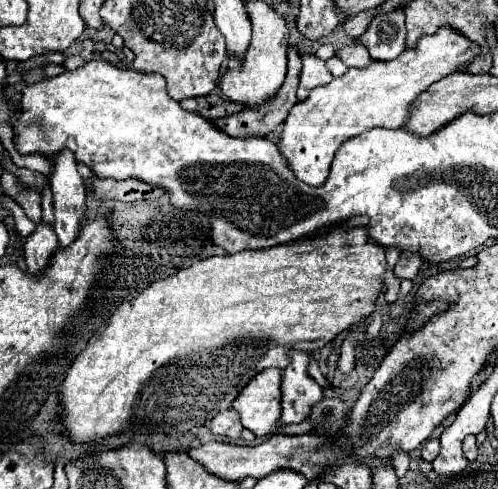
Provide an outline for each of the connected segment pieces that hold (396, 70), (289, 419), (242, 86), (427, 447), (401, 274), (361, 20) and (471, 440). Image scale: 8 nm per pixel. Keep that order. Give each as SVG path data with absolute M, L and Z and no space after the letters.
M442 25L434 35L422 35L414 49L404 49L394 61L372 59L366 67L348 69L342 77L334 77L328 85L314 89L306 101L298 101L290 109L280 133L282 155L300 181L312 187L322 185L334 153L344 141L372 127L402 127L420 93L450 73L466 71L472 57L478 55L480 47L474 41L462 37L454 27Z
M292 349L288 353L290 357L290 365L282 371L282 385L280 385L280 393L282 393L282 423L300 423L308 413L310 407L322 399L322 387L308 375L308 353L296 351Z
M264 1L246 3L246 11L248 11L248 15L252 19L252 41L250 41L248 53L244 57L244 65L236 67L230 61L226 73L224 73L222 81L220 81L220 89L222 89L224 97L228 97L234 103L240 103L244 107L258 107L264 101L268 101L270 97L274 97L274 93L278 93L278 89L282 87L282 81L286 79L286 67L288 67L288 27L286 27L286 21L282 19L282 15L276 9L268 7Z
M428 439L428 441L422 445L420 455L422 455L422 459L426 459L426 461L434 461L434 457L438 455L438 449L440 449L440 441L438 441L438 439Z
M402 251L400 259L394 267L394 275L398 279L414 279L414 275L418 275L422 267L422 257L418 253L410 253L410 251Z
M368 9L366 13L358 13L358 17L350 17L350 21L344 21L344 23L342 23L344 33L346 33L348 37L360 37L360 35L366 31L372 15L374 15L374 9Z
M468 435L468 437L464 439L462 451L464 451L464 457L466 457L466 459L470 459L470 461L476 459L476 455L478 455L478 445L476 445L476 437L474 437L474 435Z

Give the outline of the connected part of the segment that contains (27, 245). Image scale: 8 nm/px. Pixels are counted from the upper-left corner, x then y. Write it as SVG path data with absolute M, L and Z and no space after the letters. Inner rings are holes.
M40 221L36 223L34 233L30 233L24 239L24 255L26 255L26 265L30 273L40 273L48 259L52 257L54 249L58 247L58 237L52 229L52 225Z

